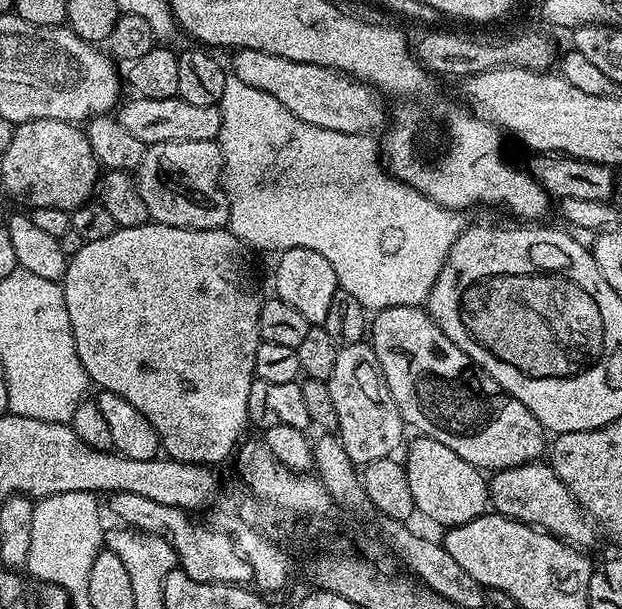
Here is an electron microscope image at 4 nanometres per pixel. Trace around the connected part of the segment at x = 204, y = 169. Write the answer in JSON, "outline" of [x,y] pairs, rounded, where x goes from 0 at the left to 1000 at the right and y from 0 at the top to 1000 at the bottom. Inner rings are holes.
{"outline":[[[267,232],[233,246],[215,282],[243,365],[305,376],[365,374],[367,319],[357,299],[357,251],[347,232]]]}

